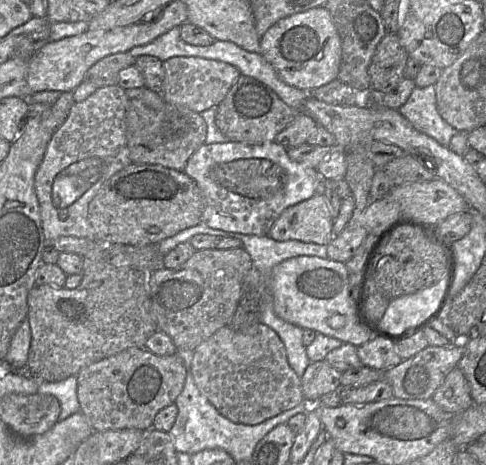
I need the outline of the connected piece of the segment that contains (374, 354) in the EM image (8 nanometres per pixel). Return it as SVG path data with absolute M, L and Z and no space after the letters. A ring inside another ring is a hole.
M373 336L368 342L357 347L357 353L364 366L377 371L385 371L403 361L395 352L395 343Z

